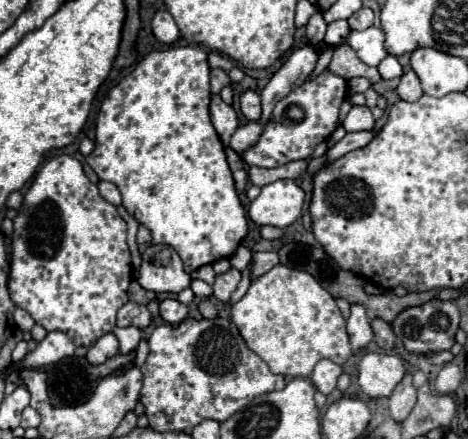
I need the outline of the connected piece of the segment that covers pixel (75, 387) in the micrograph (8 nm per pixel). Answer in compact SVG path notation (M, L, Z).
M134 353L114 355L108 363L88 365L84 357L68 357L46 367L48 391L54 407L80 405L92 397L100 379L134 361Z

